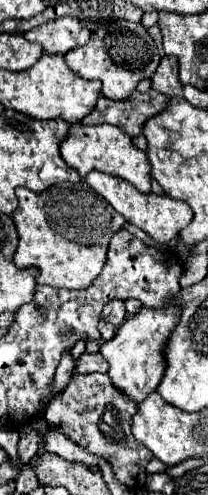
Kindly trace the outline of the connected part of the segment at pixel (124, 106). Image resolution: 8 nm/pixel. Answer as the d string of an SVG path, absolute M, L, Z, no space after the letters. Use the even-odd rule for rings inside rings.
M134 90L126 100L110 100L100 96L96 108L82 118L82 124L112 124L124 130L128 136L140 136L142 126L148 118L166 108L168 96L156 90L138 92Z

